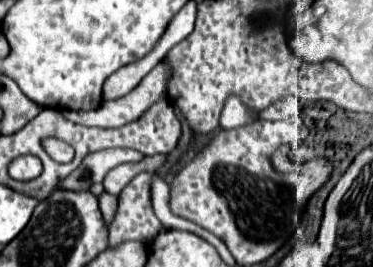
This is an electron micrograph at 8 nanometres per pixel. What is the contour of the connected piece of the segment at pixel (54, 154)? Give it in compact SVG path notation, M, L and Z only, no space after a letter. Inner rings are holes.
M49 137L43 141L43 149L47 151L47 155L51 159L55 159L57 163L69 163L73 159L73 147L61 139Z

